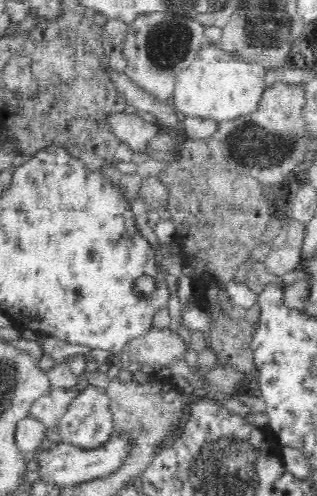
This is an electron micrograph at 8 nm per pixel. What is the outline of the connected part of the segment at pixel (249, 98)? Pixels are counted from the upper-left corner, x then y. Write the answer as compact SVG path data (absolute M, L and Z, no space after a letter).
M216 46L200 50L196 60L176 74L172 102L178 115L212 118L218 122L244 118L257 110L266 87L266 70L258 63L246 62L239 55Z

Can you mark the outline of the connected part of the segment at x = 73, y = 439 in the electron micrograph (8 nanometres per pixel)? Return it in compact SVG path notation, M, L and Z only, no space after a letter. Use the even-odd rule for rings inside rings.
M83 384L59 420L60 442L80 450L100 450L115 434L110 399L102 387Z

